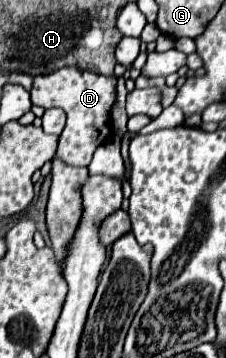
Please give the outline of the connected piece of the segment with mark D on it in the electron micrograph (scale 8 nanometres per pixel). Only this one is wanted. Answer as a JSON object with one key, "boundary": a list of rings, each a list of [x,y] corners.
{"boundary":[[[63,67],[49,75],[37,75],[31,89],[33,105],[43,109],[61,107],[67,113],[67,125],[59,137],[59,147],[55,157],[65,163],[91,163],[93,151],[113,133],[113,127],[107,119],[107,111],[115,101],[115,79],[95,75],[89,71],[79,71],[75,67]]]}

